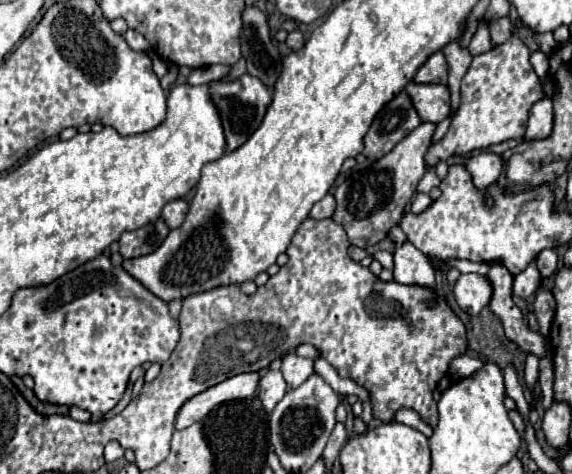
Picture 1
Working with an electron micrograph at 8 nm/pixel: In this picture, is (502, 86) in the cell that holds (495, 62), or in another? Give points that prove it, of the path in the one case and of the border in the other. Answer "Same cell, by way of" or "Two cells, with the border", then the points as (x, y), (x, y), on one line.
Same cell, by way of (492, 79)

